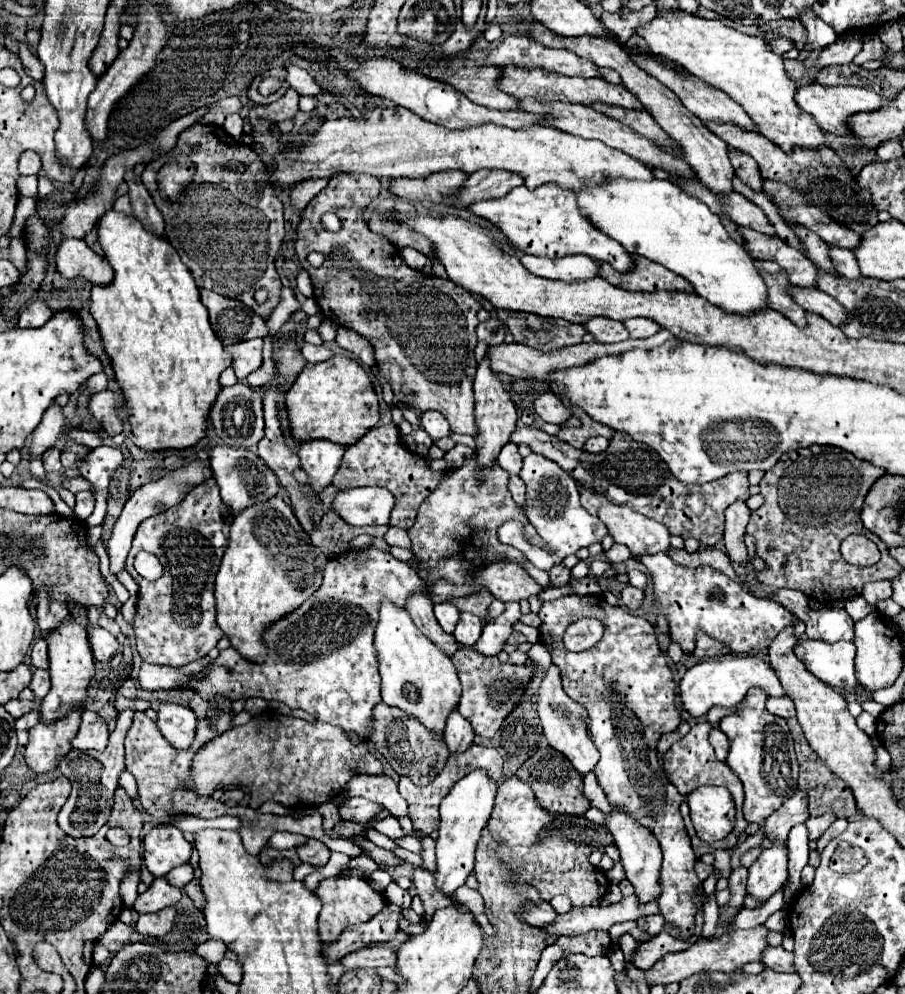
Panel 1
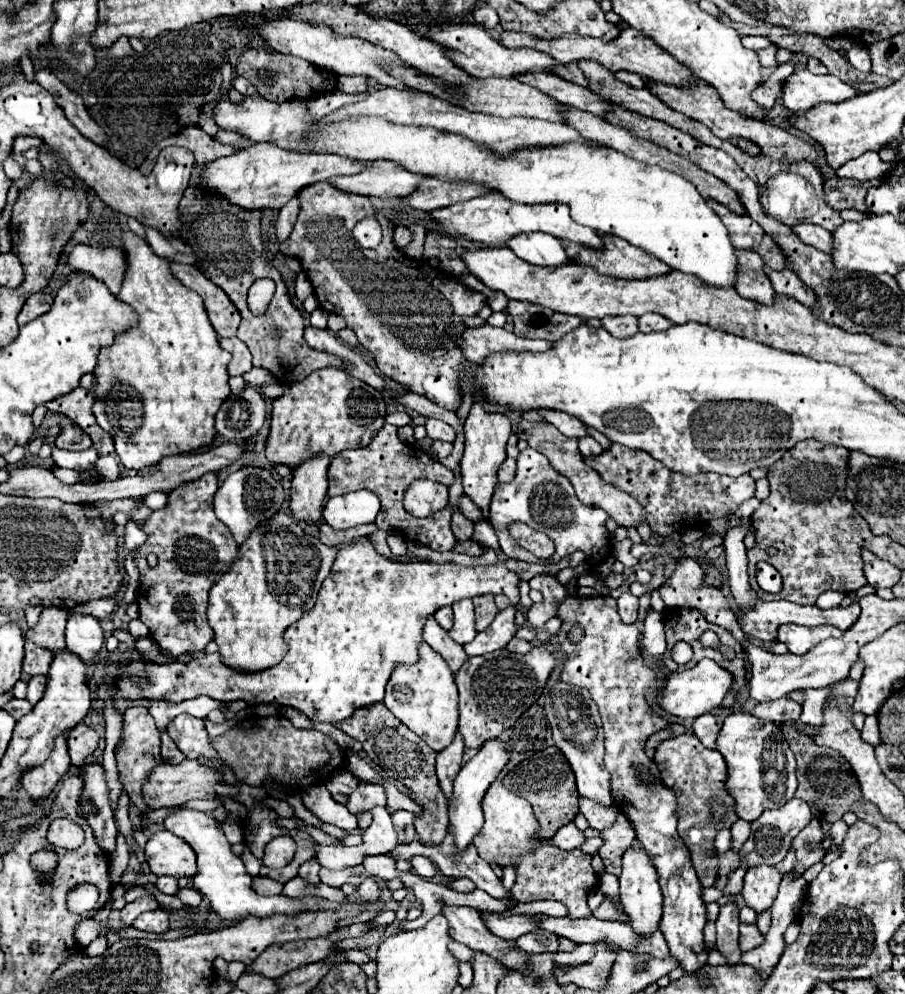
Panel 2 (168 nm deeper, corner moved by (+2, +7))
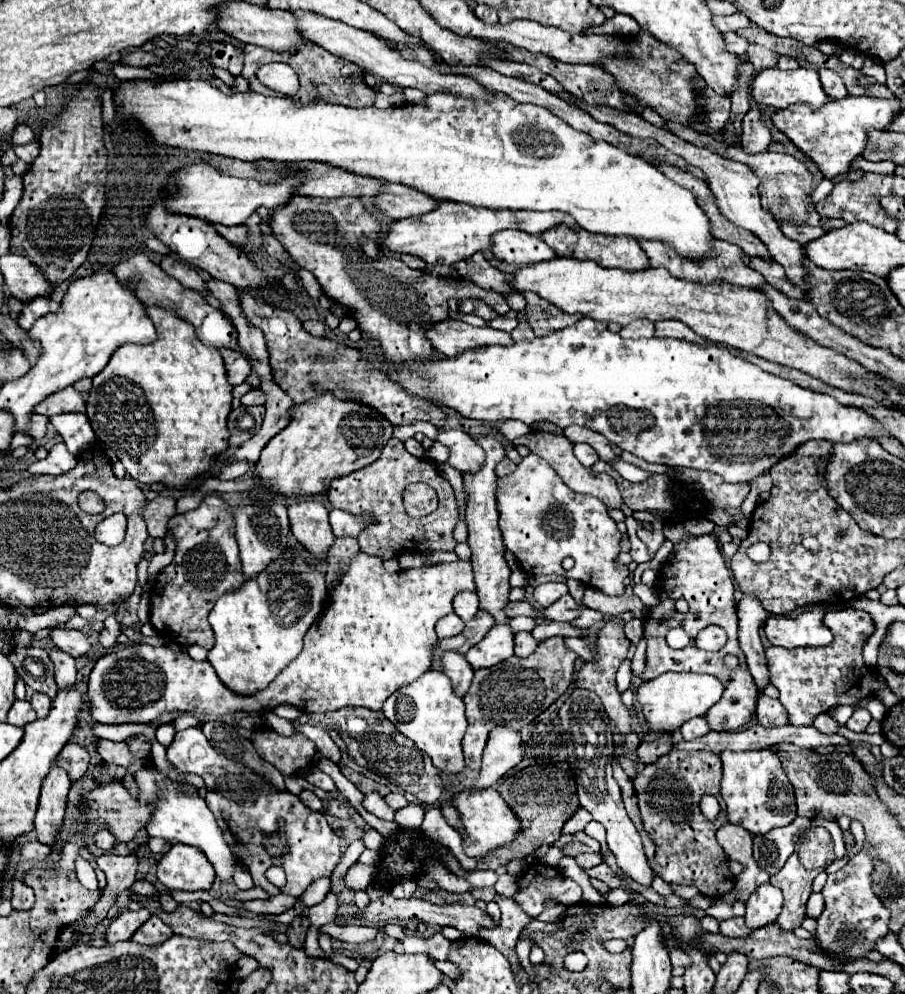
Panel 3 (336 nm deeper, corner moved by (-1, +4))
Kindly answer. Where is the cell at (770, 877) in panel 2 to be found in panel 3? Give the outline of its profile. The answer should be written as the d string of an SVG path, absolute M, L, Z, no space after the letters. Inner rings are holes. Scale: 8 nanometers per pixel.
M764 883L746 901L744 919L750 929L758 929L764 927L766 923L776 921L780 911L782 911L782 891L772 883Z

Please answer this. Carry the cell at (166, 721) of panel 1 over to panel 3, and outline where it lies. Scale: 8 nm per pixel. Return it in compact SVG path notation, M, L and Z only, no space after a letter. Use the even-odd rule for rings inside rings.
M190 727L176 733L172 745L168 747L168 761L184 773L196 773L204 777L204 781L208 783L206 803L212 809L218 825L222 827L224 839L230 845L234 857L250 871L254 885L266 889L270 895L286 893L292 897L300 897L312 881L334 871L340 859L340 839L328 825L326 815L308 809L296 795L274 789L264 777L256 775L242 763L234 763L226 755L218 753L208 743L200 727ZM272 833L286 835L286 855L268 855L264 839ZM272 865L280 865L286 871L286 885L282 889L272 885L264 875L266 869Z

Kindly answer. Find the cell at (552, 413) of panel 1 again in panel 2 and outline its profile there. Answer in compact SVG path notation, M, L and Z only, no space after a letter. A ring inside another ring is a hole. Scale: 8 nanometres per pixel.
M539 410L543 414L543 418L553 424L561 434L565 434L567 438L583 438L587 436L587 428L581 420L577 420L575 416L569 416L565 412L557 412L557 410Z

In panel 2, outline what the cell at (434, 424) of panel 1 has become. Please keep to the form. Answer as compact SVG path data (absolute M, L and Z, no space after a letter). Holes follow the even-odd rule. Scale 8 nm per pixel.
M429 418L429 420L427 420L427 424L425 424L425 428L427 428L427 436L429 436L431 440L455 442L455 430L453 430L449 424L441 422L441 420Z

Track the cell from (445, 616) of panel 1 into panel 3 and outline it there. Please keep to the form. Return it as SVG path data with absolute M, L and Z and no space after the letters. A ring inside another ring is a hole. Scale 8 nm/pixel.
M448 613L448 615L444 615L444 617L436 623L436 633L438 633L440 639L458 635L462 629L464 629L464 623L460 621L460 617L458 617L456 613Z

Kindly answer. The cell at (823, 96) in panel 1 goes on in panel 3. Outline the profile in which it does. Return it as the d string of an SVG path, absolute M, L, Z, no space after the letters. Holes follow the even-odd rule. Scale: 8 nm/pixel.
M764 69L752 83L752 97L758 105L772 105L778 109L794 103L808 103L818 109L832 101L824 93L818 71L814 69Z

